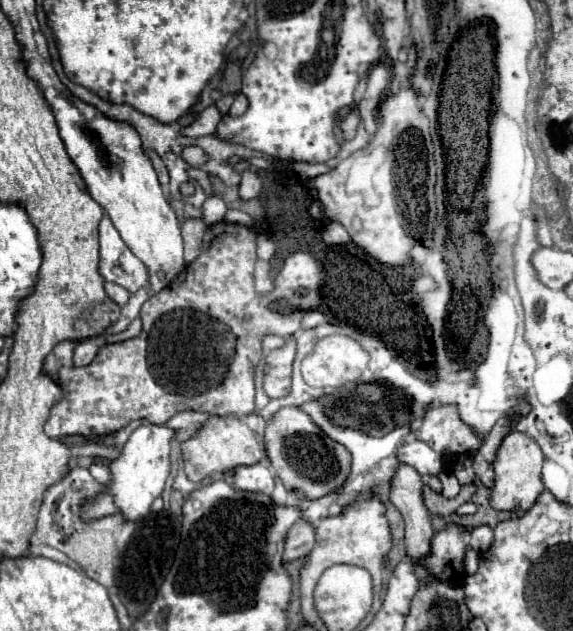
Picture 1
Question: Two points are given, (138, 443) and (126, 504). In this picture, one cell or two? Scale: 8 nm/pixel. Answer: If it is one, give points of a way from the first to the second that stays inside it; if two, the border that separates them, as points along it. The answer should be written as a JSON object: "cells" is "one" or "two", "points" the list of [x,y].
{"cells":"one","points":[[139,475]]}

